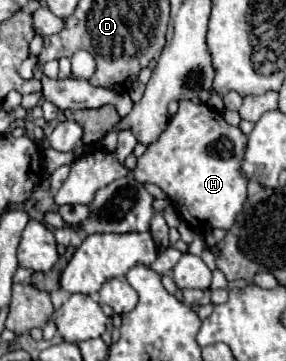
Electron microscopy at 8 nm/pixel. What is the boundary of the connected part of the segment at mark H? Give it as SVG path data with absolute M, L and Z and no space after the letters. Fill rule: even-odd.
M180 100L180 108L176 116L170 118L166 130L162 132L160 140L152 144L142 158L138 158L138 166L132 172L138 182L152 182L164 190L170 200L174 200L174 208L182 216L182 220L194 228L196 232L206 232L212 228L228 230L236 214L242 210L242 204L246 200L246 184L248 180L240 172L240 164L246 150L246 136L240 132L240 128L230 126L224 122L222 114L216 110L210 110L206 104L194 104L190 100Z

